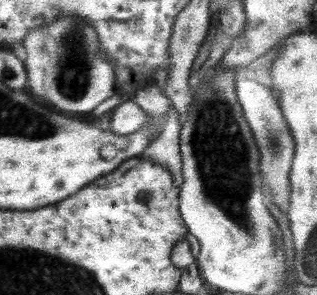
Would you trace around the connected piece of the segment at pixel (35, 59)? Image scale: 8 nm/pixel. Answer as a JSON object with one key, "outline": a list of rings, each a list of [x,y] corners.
{"outline":[[[56,17],[50,23],[42,23],[28,31],[22,44],[27,52],[25,66],[30,88],[42,100],[58,108],[66,108],[64,112],[92,112],[116,91],[114,61],[104,57],[96,29],[90,21],[76,17]]]}

